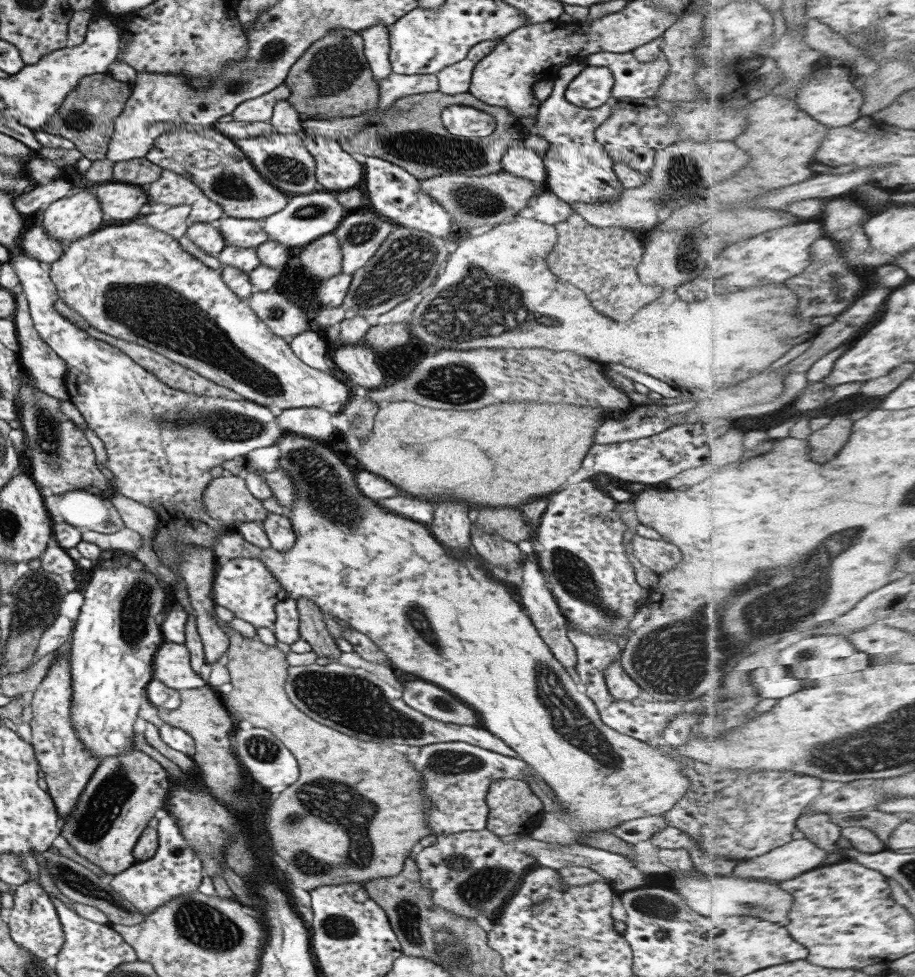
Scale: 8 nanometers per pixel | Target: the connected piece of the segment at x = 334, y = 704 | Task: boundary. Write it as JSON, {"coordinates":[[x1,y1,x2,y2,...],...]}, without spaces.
{"coordinates":[[337,661,325,666,288,666,284,691,289,701,309,719,359,740,382,743,384,746,407,744,418,747,438,742,466,742,503,756,517,756,483,727,449,724,425,717,403,704,401,691,361,668,342,665]]}

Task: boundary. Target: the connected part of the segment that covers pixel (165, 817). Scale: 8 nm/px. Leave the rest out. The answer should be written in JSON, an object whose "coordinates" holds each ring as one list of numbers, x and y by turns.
{"coordinates":[[163,809,157,814,158,845,155,854,143,862,134,862,129,870,122,870,110,879,111,888,120,894,123,900,129,901,143,916,151,914,158,906,164,905,164,902,172,898,197,891,196,888,203,876,202,862,187,846,176,820,167,811,163,812]]}

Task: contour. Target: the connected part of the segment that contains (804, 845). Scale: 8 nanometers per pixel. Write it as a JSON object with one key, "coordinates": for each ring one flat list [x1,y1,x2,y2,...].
{"coordinates":[[804,836,788,842,770,853,739,862,733,873,746,879,769,878,779,882,788,881,815,868,813,864,809,864,811,848,813,848,813,842,809,842]]}

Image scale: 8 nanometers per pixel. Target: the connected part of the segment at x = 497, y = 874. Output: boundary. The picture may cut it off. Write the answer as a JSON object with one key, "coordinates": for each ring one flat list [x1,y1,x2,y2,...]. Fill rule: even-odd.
{"coordinates":[[486,828,480,831,437,835,435,844,418,847,412,856,418,868,419,881,431,891,431,902,443,910,449,910,453,915,467,919,482,915,493,921,507,898,510,898,520,884,522,876,534,866,532,856,518,851,512,843,501,842,500,837,496,837]]}

